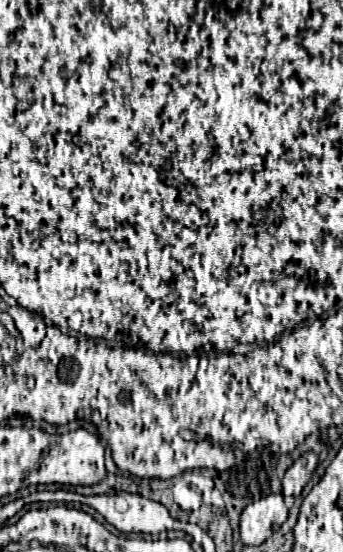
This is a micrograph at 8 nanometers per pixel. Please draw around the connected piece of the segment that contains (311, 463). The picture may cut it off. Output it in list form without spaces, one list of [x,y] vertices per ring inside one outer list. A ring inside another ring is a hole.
[[[306,451],[300,459],[296,459],[288,467],[286,475],[282,477],[282,489],[284,489],[282,495],[288,501],[292,501],[294,497],[298,497],[302,493],[304,485],[310,481],[310,477],[312,477],[312,473],[314,473],[316,467],[318,467],[318,455],[314,451]]]

